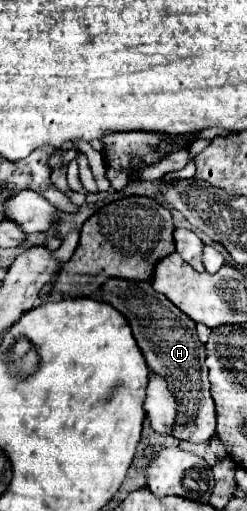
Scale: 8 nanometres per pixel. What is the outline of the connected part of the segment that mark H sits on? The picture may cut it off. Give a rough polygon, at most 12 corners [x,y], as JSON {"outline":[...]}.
{"outline":[[150,282],[98,296],[128,320],[176,400],[170,436],[202,444],[216,416],[196,324]]}

